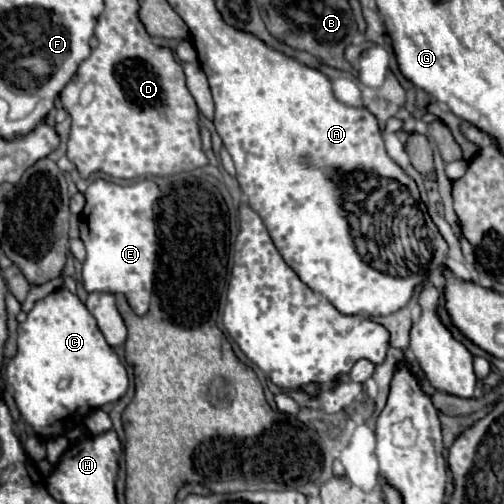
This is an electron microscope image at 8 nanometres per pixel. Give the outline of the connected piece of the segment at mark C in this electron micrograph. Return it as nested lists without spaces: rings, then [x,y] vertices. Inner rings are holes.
[[[61,288],[43,300],[37,300],[33,310],[27,314],[27,320],[19,324],[17,354],[7,364],[7,384],[13,388],[21,416],[43,438],[53,438],[69,432],[71,428],[77,428],[89,410],[117,402],[121,396],[125,396],[129,380],[119,356],[97,328],[97,320],[93,320],[85,304],[75,294],[71,294],[67,288]],[[65,378],[69,378],[67,384],[63,384]]]

